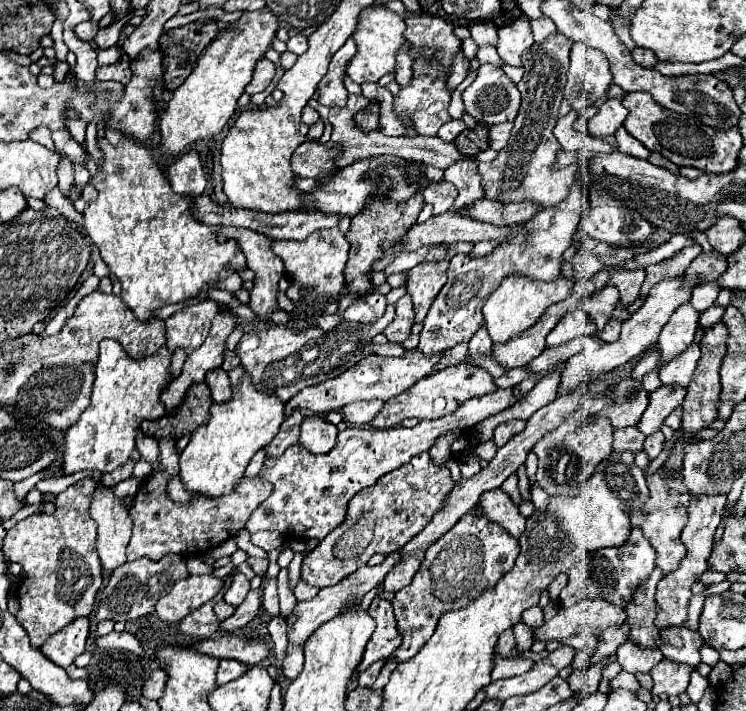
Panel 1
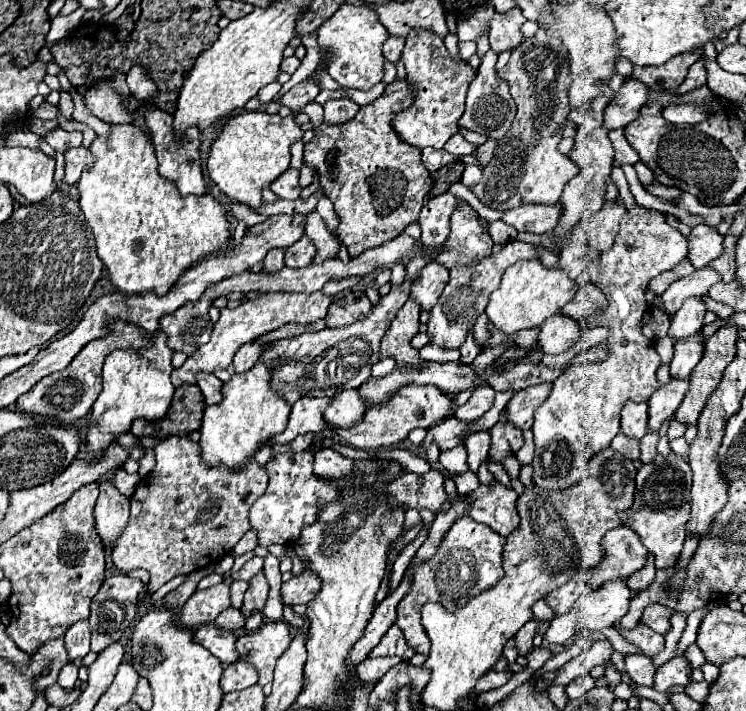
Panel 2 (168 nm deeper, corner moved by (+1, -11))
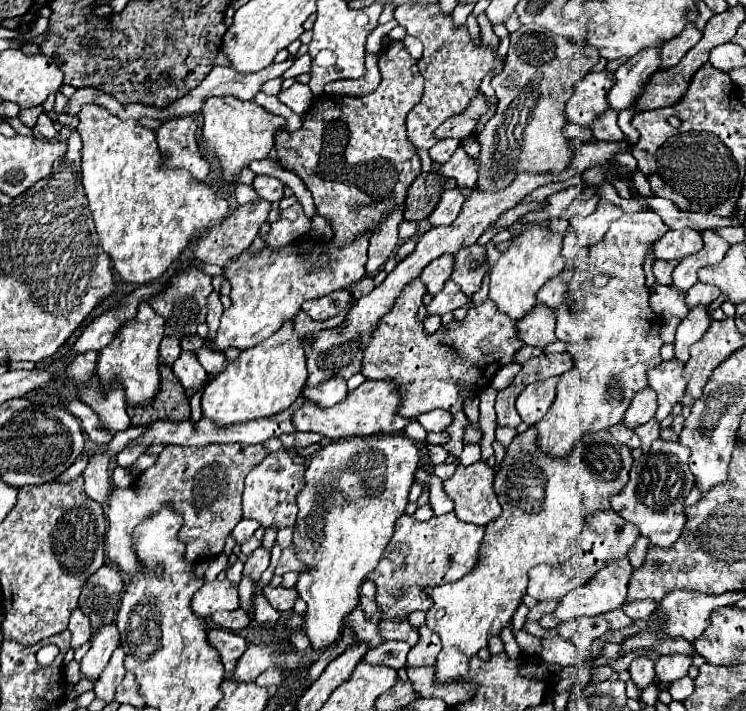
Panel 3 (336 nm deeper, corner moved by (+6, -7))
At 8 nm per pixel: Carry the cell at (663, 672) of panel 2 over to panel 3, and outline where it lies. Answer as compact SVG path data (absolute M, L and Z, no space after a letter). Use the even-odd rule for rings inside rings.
M690 654L660 656L660 660L656 662L656 678L662 682L674 682L678 678L684 678L690 666L692 666Z

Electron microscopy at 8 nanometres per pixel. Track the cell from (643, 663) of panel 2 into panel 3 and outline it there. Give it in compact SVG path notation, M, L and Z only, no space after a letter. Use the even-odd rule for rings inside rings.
M638 656L632 660L630 668L628 668L634 684L644 690L648 684L652 684L656 680L656 672L654 672L654 662L648 656Z

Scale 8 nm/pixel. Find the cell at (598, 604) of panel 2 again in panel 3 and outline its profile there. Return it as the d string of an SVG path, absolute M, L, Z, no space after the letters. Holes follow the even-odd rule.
M628 556L616 558L616 560L608 560L606 566L602 570L598 570L592 580L588 580L580 588L570 590L560 600L554 616L558 618L558 622L566 622L566 620L574 620L578 616L598 616L598 614L604 614L604 612L620 608L624 604L624 600L626 600L626 584L628 584L630 576L632 576L632 566L630 566Z

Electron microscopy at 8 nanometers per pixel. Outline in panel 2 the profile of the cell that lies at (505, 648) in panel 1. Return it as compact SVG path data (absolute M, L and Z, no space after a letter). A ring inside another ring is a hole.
M529 620L517 634L515 634L515 646L519 650L519 656L527 656L533 650L533 638L537 634L539 620Z

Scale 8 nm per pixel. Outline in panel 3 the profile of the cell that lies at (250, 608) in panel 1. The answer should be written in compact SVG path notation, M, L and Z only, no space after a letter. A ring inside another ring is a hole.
M260 546L258 550L254 550L254 552L248 556L248 560L246 560L246 564L244 564L244 576L252 576L254 580L260 580L260 574L262 574L268 566L270 566L270 552Z

